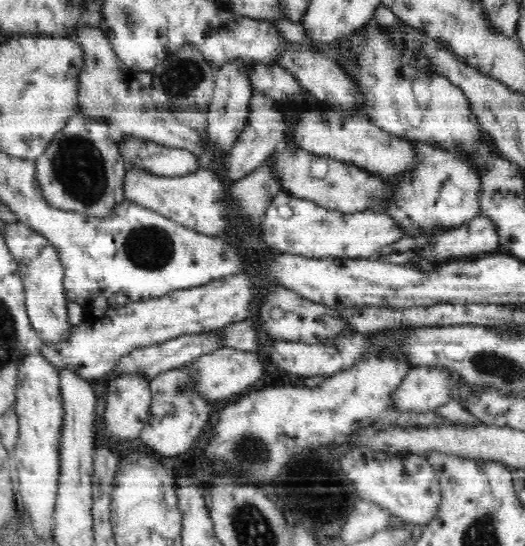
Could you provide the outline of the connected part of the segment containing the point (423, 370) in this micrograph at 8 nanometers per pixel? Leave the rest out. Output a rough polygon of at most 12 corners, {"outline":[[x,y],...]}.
{"outline":[[411,367],[391,394],[401,414],[448,404],[462,380],[444,368]]}

